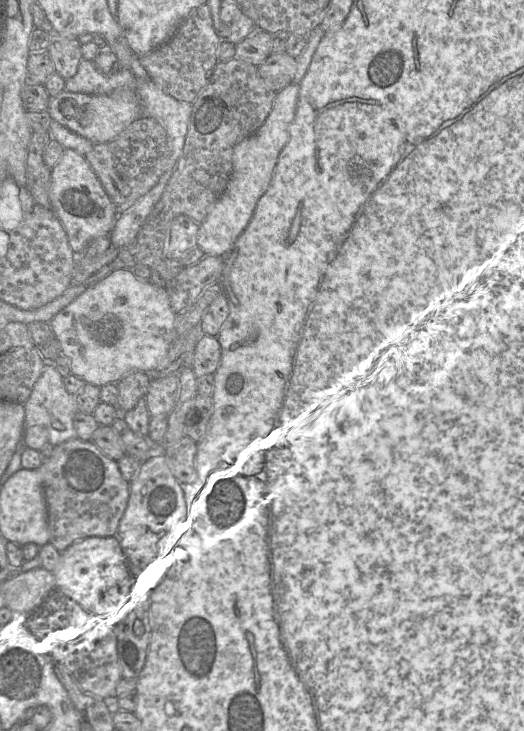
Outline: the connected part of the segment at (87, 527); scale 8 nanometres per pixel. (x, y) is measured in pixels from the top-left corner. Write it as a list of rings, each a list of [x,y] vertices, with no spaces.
[[[78,438],[54,447],[51,457],[39,468],[48,509],[51,544],[63,554],[74,543],[90,537],[116,538],[119,523],[130,497],[130,483],[122,476],[118,463],[106,456],[92,441]]]

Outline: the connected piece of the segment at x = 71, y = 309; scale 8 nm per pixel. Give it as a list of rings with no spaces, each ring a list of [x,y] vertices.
[[[120,269],[111,272],[94,285],[89,285],[81,295],[58,312],[49,324],[60,341],[63,355],[71,359],[72,374],[87,384],[103,387],[117,383],[134,371],[156,372],[170,350],[175,319],[176,314],[171,308],[165,287],[149,281],[140,282],[131,269]]]

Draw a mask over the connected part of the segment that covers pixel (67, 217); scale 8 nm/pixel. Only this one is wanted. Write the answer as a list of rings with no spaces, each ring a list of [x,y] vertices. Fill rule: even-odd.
[[[65,149],[59,163],[51,168],[49,199],[75,255],[82,255],[93,239],[110,234],[115,226],[118,213],[113,203],[86,158],[72,149]]]

